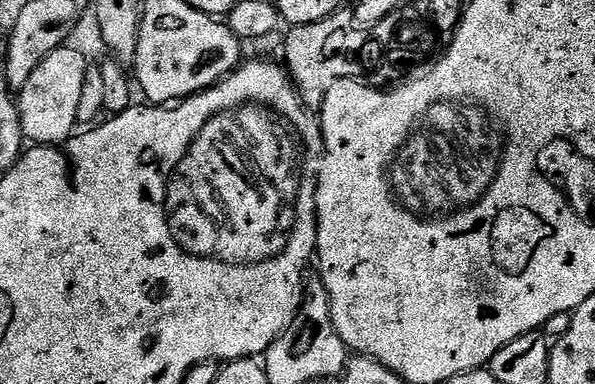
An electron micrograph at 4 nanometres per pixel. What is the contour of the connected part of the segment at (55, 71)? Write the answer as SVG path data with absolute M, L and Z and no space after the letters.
M66 44L51 52L47 60L43 60L43 64L39 64L35 72L31 72L31 80L27 80L27 84L23 84L23 88L16 95L17 111L21 117L21 132L28 141L30 138L30 143L38 146L60 147L68 143L78 129L79 99L83 97L83 80L87 80L87 68L91 62L71 47L72 45Z

